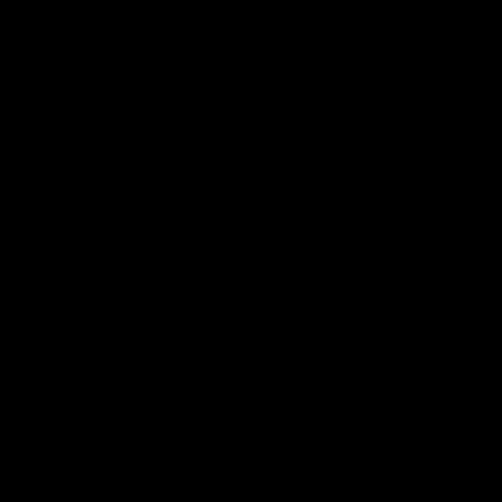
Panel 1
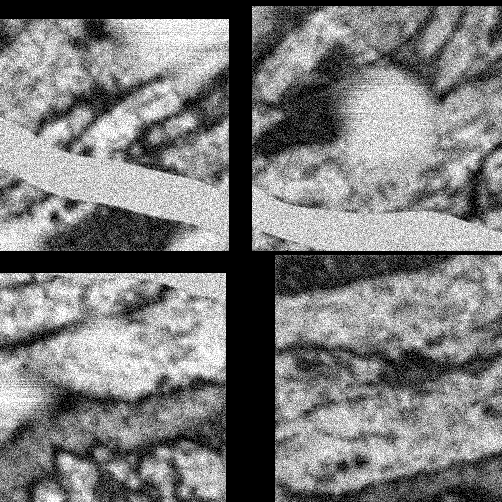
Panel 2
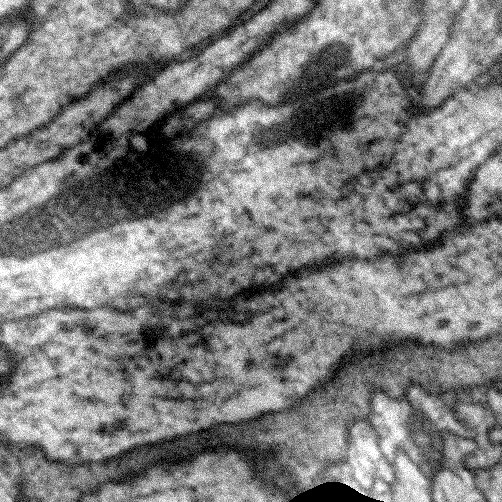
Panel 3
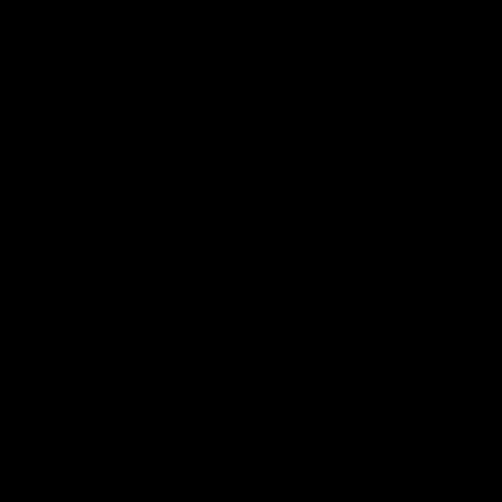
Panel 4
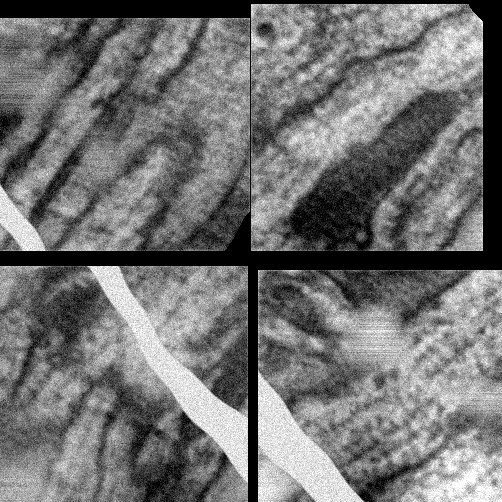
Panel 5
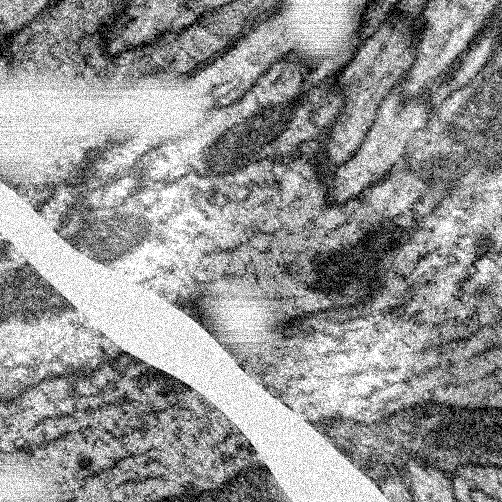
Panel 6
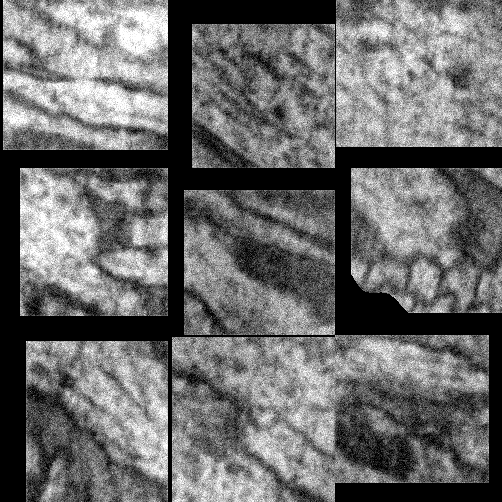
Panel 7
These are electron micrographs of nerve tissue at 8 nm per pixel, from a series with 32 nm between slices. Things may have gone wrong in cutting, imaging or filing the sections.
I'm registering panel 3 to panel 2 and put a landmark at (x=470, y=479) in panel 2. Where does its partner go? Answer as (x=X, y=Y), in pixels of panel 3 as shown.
(x=229, y=440)

